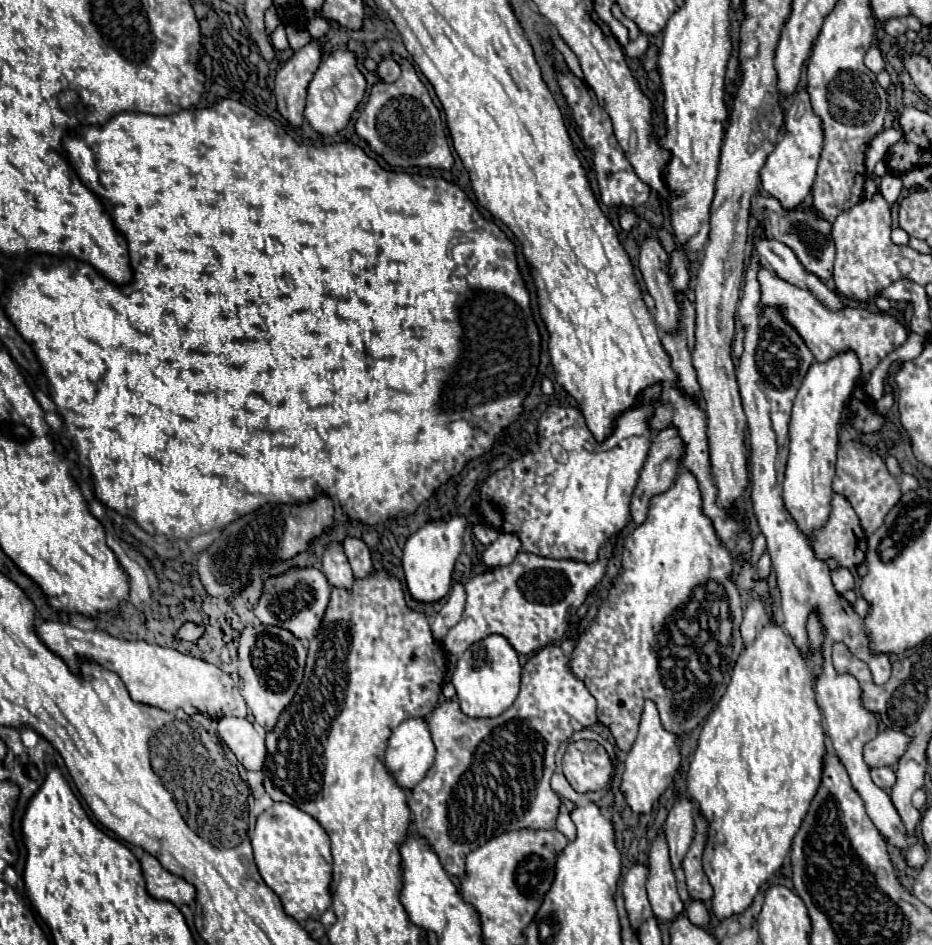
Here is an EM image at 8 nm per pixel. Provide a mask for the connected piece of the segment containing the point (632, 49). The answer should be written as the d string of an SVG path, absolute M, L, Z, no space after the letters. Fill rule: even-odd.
M643 33L639 35L637 41L631 41L631 43L625 45L625 53L627 53L627 57L631 57L631 59L641 57L645 51L647 51L647 35L643 35Z

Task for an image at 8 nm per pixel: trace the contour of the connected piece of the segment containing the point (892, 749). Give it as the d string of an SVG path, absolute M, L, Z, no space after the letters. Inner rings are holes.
M885 727L871 739L863 749L863 759L867 767L895 767L903 751L907 749L907 735Z

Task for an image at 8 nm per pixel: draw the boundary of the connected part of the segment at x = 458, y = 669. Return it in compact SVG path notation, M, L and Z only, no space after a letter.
M487 635L473 643L463 657L453 665L451 683L457 689L461 709L469 717L497 717L501 715L519 693L521 663L513 645L503 635Z

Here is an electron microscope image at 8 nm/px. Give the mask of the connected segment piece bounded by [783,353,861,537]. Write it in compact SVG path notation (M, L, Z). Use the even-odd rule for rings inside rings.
M841 353L827 363L815 361L793 401L789 421L789 457L783 483L783 501L797 521L799 529L809 537L815 527L821 527L829 515L829 501L833 495L831 481L835 477L835 453L841 413L851 399L861 365L855 353ZM803 439L803 445L801 445Z

